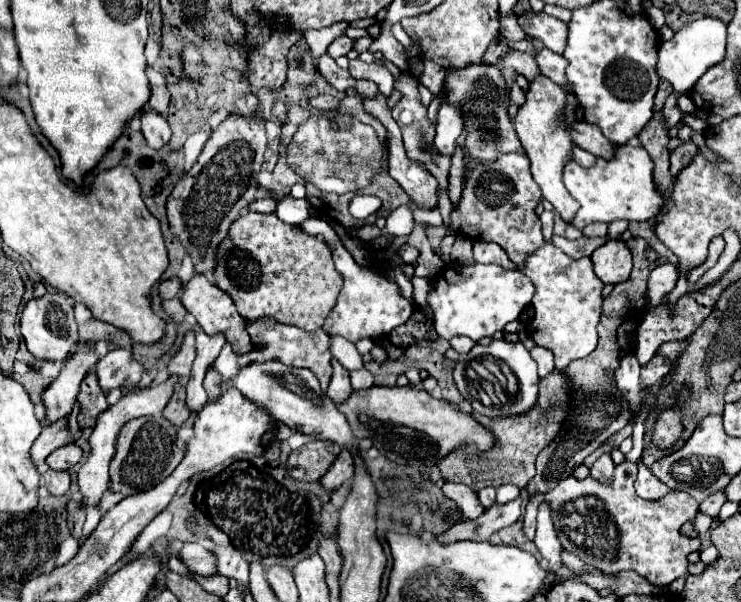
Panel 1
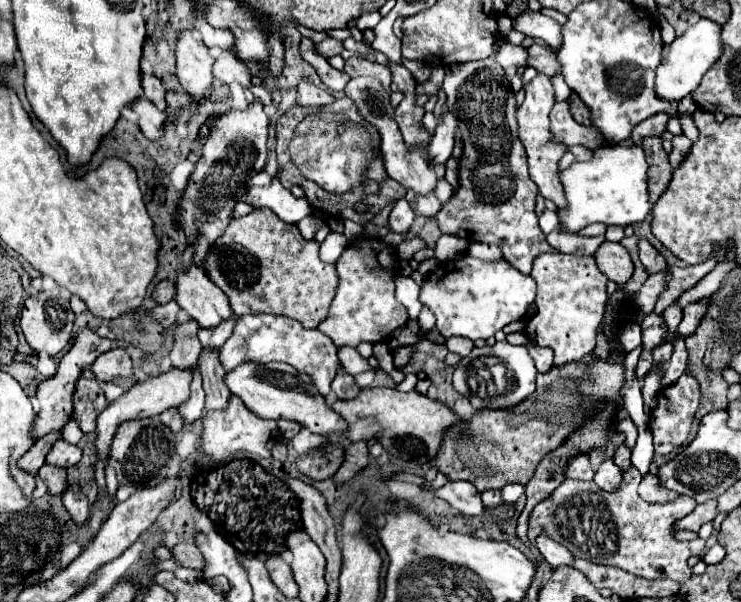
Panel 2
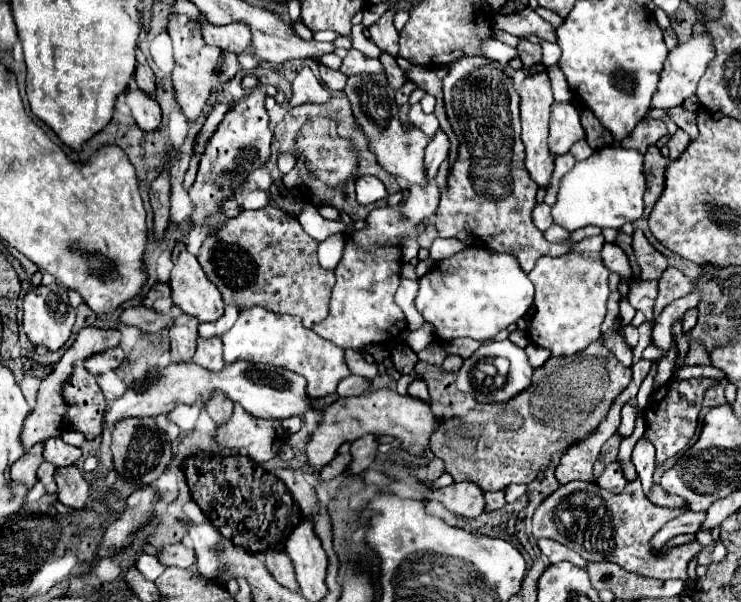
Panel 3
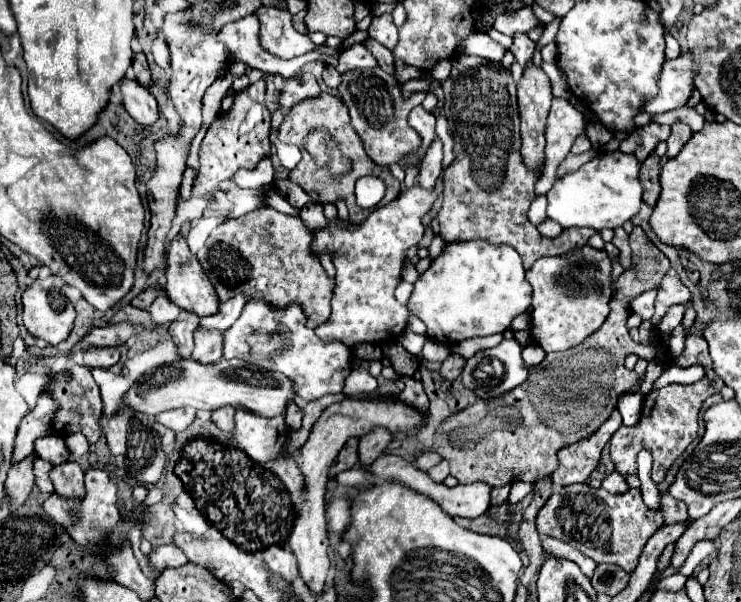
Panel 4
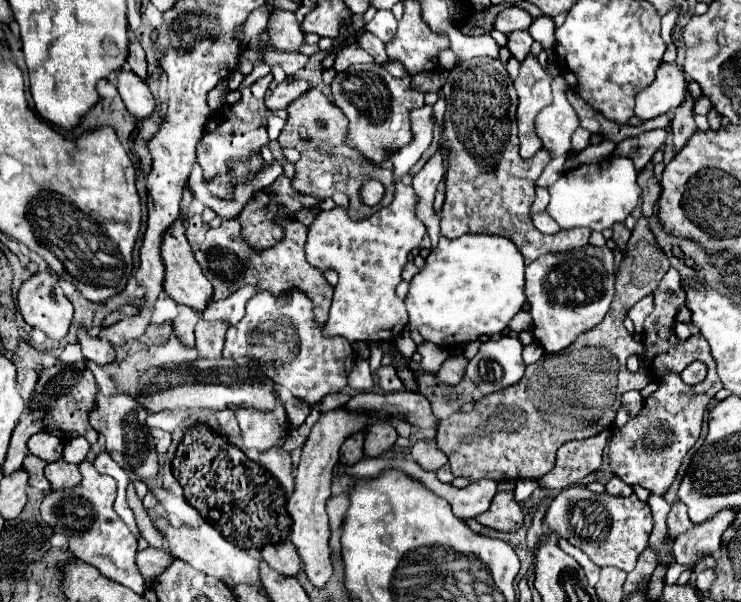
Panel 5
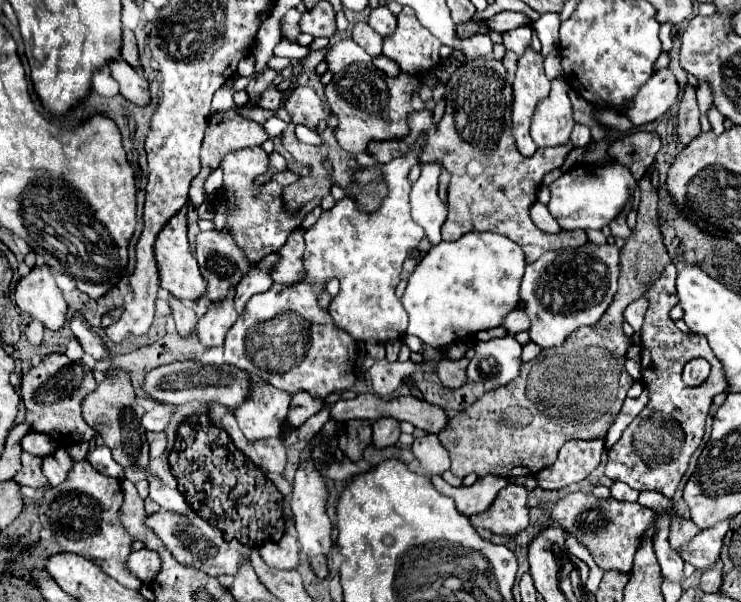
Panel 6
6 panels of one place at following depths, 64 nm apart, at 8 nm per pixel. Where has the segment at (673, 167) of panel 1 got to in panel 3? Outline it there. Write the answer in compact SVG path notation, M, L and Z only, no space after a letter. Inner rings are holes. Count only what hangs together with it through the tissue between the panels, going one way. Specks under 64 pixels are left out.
M678 128L678 130L676 130L676 134L672 134L672 136L670 136L670 140L668 140L670 158L672 158L672 160L676 160L676 158L684 152L684 148L688 146L688 142L690 142L690 136L688 136L682 128Z

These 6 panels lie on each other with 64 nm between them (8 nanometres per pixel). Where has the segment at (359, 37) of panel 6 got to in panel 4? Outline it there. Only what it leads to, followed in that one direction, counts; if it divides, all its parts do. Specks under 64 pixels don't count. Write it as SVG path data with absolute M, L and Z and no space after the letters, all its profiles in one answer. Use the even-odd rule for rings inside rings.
M366 38L366 40L364 40L364 46L366 46L366 48L372 52L372 56L378 60L378 66L380 66L384 72L392 74L392 70L394 70L394 56L392 56L392 52L390 52L388 48L384 48L380 42L372 40L372 38Z

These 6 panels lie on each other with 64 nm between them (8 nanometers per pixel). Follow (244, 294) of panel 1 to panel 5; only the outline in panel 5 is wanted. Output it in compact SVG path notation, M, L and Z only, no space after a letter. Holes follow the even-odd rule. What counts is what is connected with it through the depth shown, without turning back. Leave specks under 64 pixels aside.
M226 220L218 228L208 230L204 242L196 250L196 260L204 272L204 276L212 282L214 294L212 300L224 300L236 288L242 288L244 284L258 284L264 290L270 292L284 292L288 288L300 288L302 292L308 294L308 298L314 302L314 314L318 322L328 320L328 310L332 304L332 288L322 276L320 270L312 268L306 258L304 258L304 244L306 244L306 232L304 224L298 220L282 220L280 224L284 226L286 234L280 244L268 248L266 252L254 252L244 240L240 240L240 224L238 220Z

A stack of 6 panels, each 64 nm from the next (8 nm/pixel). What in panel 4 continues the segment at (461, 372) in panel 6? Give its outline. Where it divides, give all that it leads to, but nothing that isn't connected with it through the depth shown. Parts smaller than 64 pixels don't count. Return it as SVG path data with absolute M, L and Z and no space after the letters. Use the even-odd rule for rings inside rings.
M450 354L450 356L442 362L440 376L442 376L444 380L452 380L452 382L454 382L456 378L460 378L460 372L462 372L464 364L466 364L466 360L464 360L460 354Z

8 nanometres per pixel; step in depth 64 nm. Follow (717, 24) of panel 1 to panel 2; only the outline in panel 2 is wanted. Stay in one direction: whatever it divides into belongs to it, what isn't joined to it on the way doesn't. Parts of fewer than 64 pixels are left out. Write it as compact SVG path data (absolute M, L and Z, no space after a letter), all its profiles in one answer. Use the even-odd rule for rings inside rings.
M700 18L698 24L694 24L690 30L686 30L680 38L676 38L672 44L664 48L662 54L662 64L656 68L656 96L662 102L680 102L684 96L692 94L706 70L718 60L722 54L722 44L720 44L720 24Z

